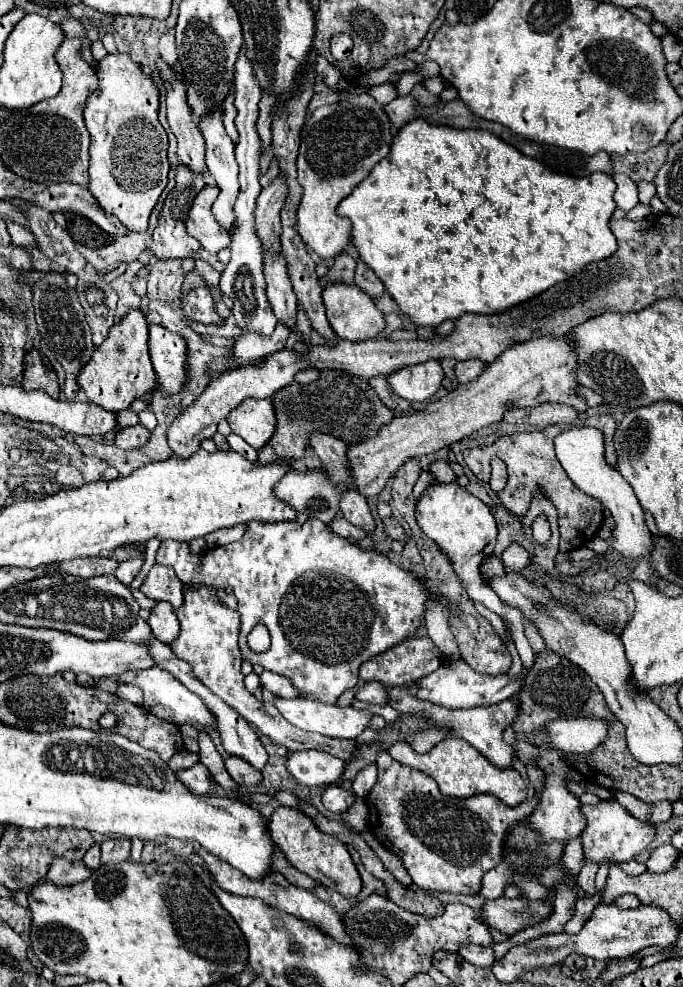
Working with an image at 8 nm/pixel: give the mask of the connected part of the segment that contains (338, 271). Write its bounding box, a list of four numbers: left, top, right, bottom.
[320,253,356,287]

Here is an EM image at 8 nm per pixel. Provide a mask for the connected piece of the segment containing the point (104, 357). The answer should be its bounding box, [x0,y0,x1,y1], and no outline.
[78,309,158,413]

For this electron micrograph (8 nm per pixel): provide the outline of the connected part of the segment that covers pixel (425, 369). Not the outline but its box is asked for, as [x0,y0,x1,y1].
[388,359,444,403]

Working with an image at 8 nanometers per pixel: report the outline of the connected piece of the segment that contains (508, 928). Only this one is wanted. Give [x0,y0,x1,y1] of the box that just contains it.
[480,899,552,935]

